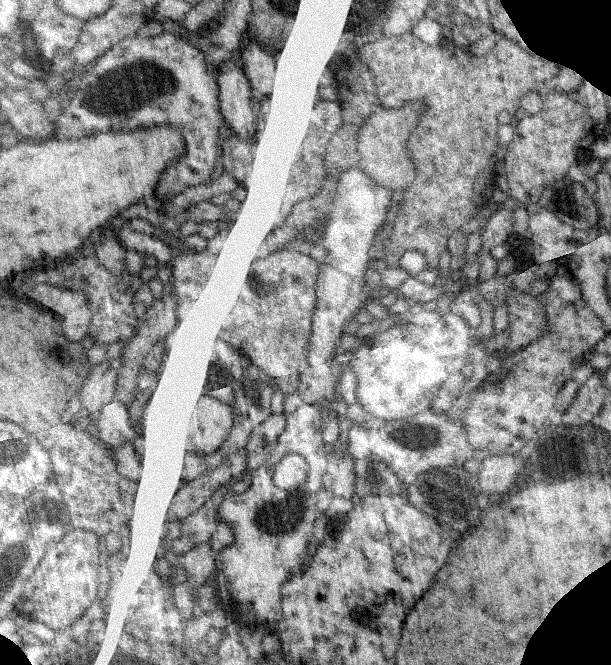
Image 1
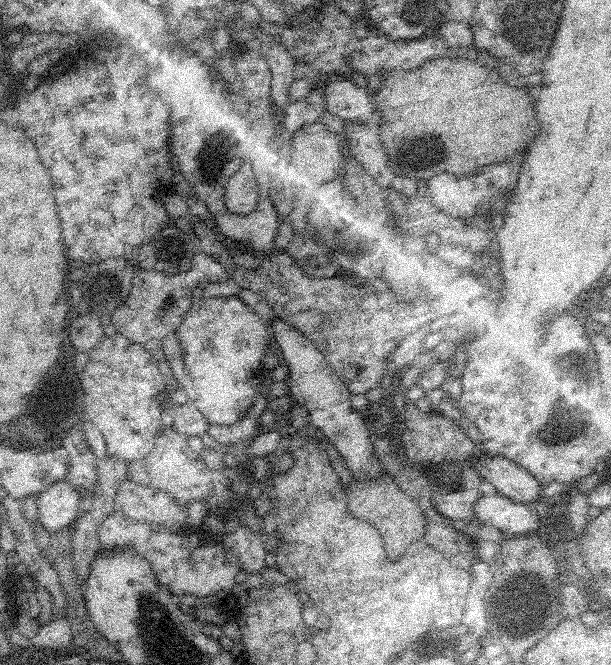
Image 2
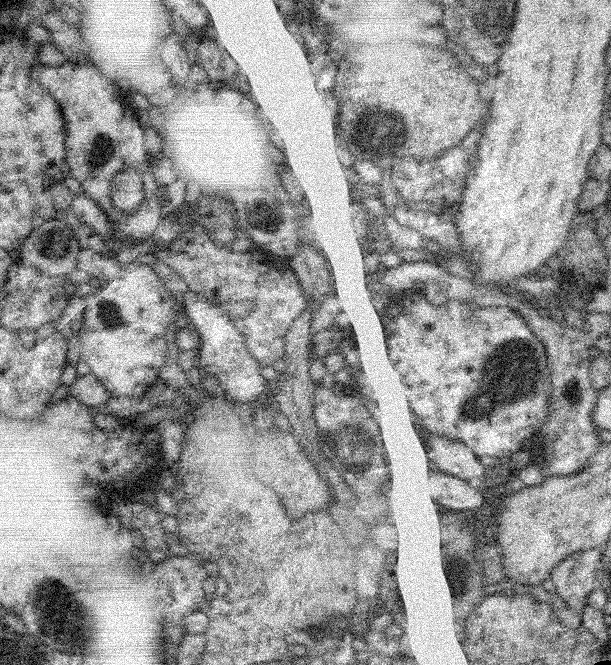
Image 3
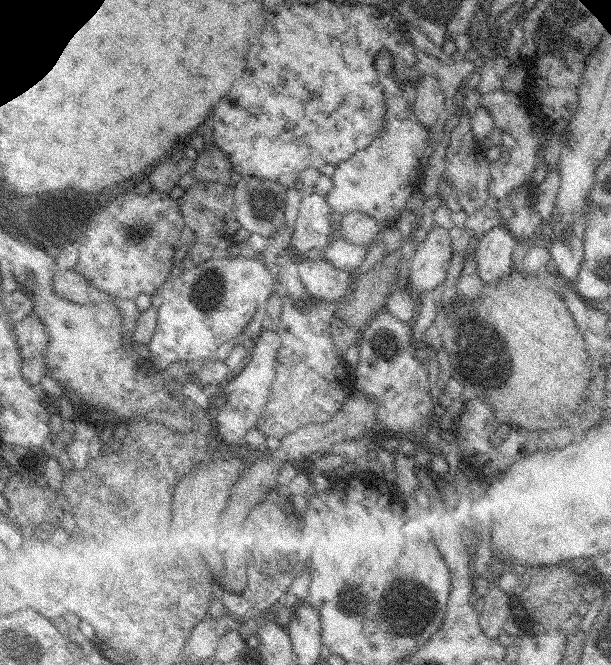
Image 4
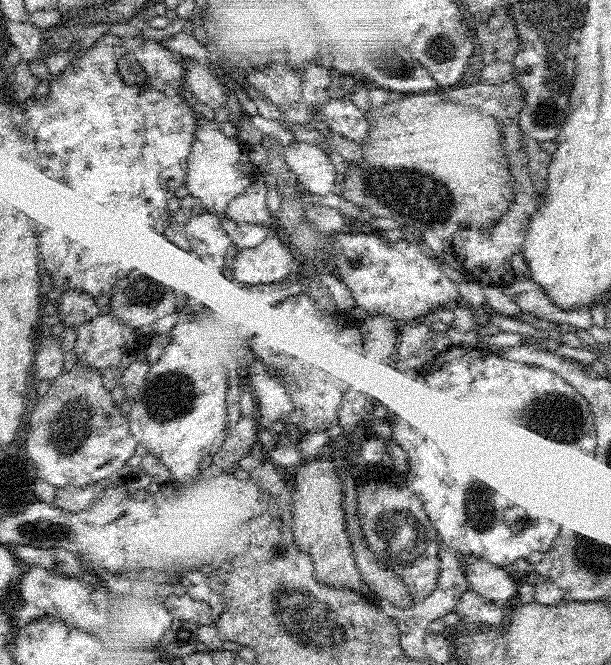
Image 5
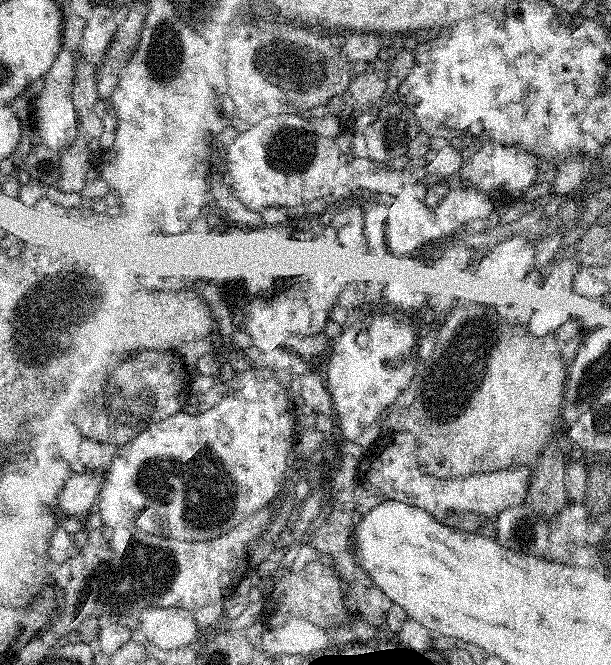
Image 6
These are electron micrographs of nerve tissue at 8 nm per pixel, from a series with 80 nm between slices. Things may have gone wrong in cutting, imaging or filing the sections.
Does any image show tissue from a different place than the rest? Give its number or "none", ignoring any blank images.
none

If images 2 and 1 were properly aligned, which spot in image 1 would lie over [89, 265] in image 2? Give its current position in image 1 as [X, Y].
[437, 522]

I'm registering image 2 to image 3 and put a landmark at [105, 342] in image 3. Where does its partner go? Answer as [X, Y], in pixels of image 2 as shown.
[205, 371]

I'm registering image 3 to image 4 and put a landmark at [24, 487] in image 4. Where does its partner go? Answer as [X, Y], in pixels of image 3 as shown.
[157, 580]

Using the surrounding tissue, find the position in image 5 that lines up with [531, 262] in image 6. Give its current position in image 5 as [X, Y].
[305, 136]

